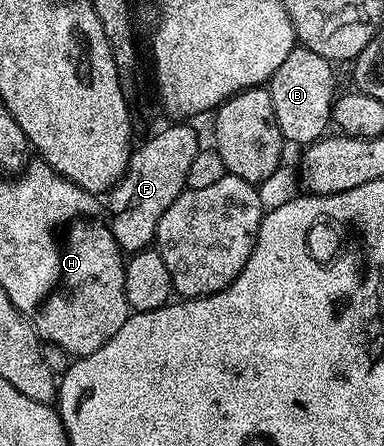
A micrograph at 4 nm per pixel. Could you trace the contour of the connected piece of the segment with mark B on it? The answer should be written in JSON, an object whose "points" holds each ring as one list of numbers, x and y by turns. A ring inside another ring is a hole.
{"points":[[297,46,290,54,286,54,286,62,282,62,278,70,274,70,270,81,274,114,278,118,280,133,289,145,313,144,329,131,334,97,338,92,332,68,333,61,322,58,322,54,314,54,314,50]]}

